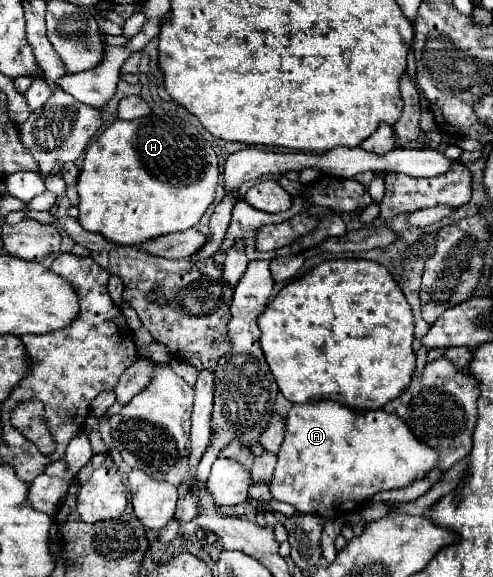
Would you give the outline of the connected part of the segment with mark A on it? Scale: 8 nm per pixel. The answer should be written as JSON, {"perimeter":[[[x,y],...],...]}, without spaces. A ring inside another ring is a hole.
{"perimeter":[[[315,401],[305,405],[293,405],[287,415],[287,435],[277,453],[277,467],[271,479],[271,495],[277,501],[293,505],[301,513],[317,515],[323,519],[335,519],[359,509],[373,495],[389,489],[401,489],[417,479],[423,479],[435,469],[435,449],[425,447],[413,437],[411,429],[401,423],[397,415],[377,411],[355,411],[335,401]]]}

